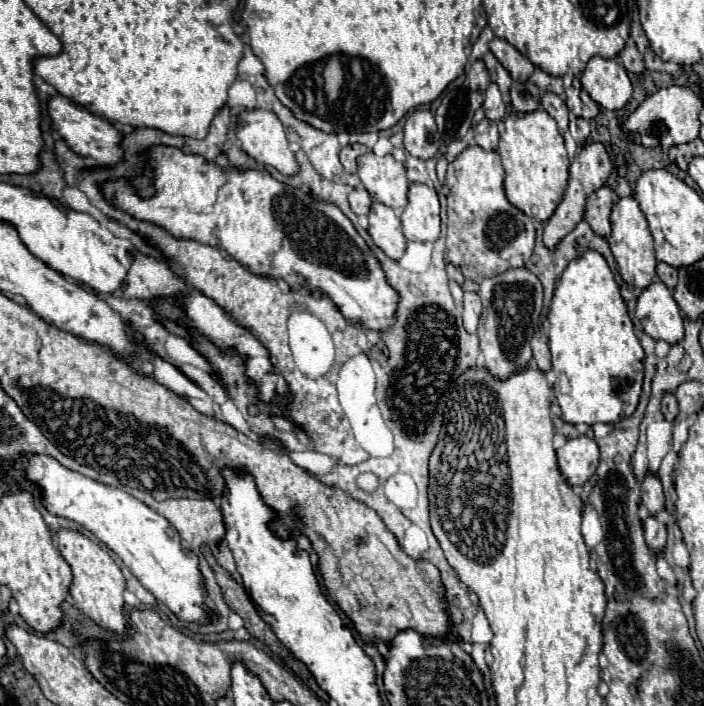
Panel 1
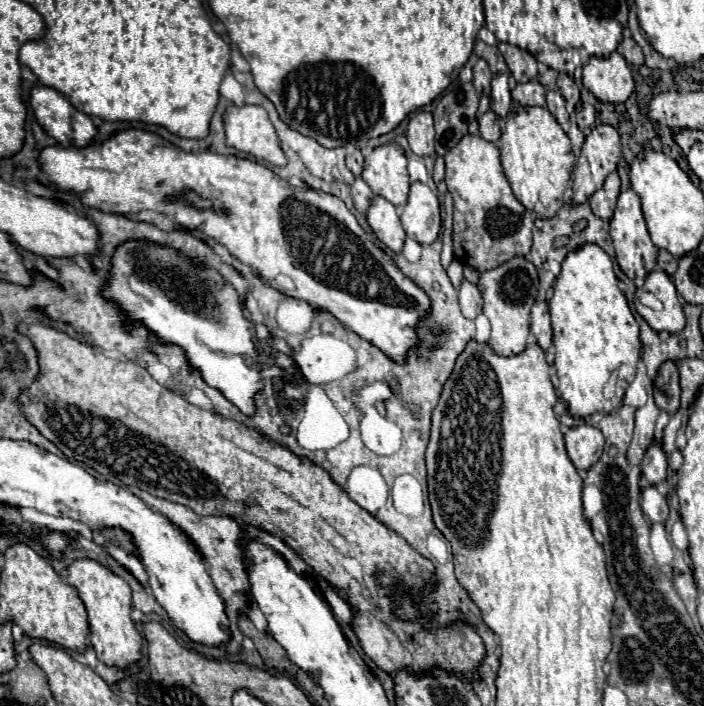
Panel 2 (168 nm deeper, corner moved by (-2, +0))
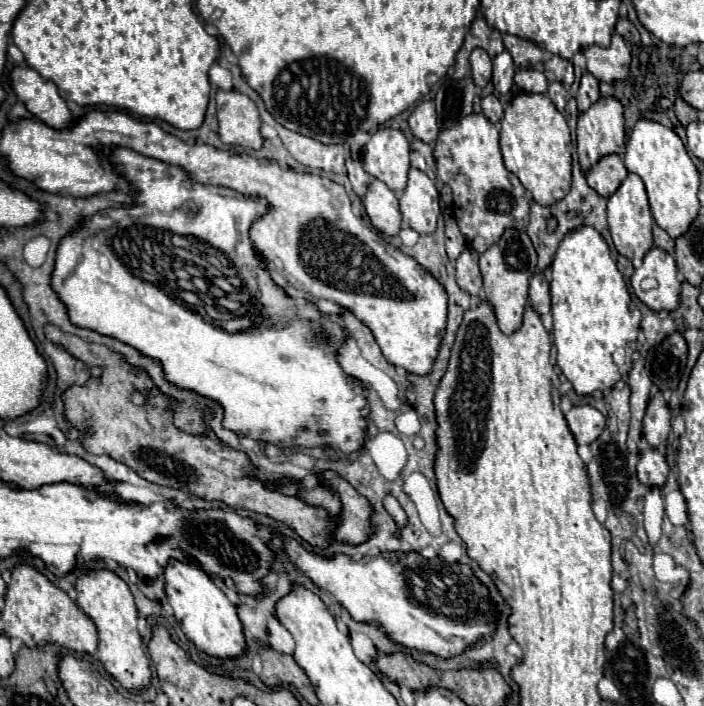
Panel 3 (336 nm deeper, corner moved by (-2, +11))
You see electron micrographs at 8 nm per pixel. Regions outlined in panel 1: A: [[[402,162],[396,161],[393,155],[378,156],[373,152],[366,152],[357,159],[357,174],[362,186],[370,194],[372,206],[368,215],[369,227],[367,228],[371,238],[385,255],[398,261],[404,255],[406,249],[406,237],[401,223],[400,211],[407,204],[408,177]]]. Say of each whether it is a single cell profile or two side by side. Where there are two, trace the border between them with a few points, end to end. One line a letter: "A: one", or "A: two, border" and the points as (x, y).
A: two, border (372, 202), (383, 202), (398, 211)

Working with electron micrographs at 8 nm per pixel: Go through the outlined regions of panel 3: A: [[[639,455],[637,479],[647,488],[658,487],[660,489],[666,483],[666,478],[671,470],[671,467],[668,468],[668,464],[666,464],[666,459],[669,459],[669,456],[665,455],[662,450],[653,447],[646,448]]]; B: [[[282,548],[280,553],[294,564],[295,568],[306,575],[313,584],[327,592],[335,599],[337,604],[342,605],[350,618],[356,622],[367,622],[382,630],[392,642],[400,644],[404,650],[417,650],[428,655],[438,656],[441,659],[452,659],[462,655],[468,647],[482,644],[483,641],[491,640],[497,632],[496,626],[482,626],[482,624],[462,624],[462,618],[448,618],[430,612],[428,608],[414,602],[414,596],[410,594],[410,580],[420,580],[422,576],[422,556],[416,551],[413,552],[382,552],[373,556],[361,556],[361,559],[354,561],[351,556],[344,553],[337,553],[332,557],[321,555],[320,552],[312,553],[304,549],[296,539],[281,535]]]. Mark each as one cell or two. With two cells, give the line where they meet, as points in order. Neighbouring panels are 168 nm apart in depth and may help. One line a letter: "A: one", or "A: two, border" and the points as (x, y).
A: one
B: one

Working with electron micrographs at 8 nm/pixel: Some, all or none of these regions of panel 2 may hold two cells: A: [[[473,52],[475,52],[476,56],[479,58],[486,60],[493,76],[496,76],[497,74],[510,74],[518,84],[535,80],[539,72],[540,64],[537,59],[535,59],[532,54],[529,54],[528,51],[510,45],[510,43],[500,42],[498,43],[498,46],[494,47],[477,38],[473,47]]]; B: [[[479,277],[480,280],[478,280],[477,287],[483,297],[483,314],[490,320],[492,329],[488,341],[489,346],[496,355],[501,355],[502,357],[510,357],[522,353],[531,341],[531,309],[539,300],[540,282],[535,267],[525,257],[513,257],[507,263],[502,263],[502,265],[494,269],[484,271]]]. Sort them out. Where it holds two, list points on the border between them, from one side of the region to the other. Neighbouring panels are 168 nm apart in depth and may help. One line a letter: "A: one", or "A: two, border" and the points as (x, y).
A: two, border (498, 46), (497, 48), (503, 56), (503, 61), (509, 73)
B: one

